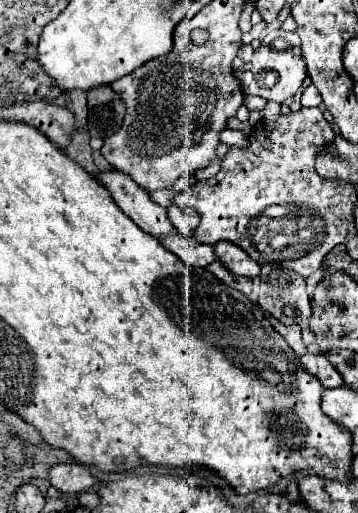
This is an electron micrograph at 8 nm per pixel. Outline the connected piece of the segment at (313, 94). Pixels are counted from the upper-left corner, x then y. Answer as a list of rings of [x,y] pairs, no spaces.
[[[313,84],[303,92],[301,104],[303,104],[303,106],[315,106],[315,104],[321,104],[321,94],[319,94],[319,90],[317,90]]]

